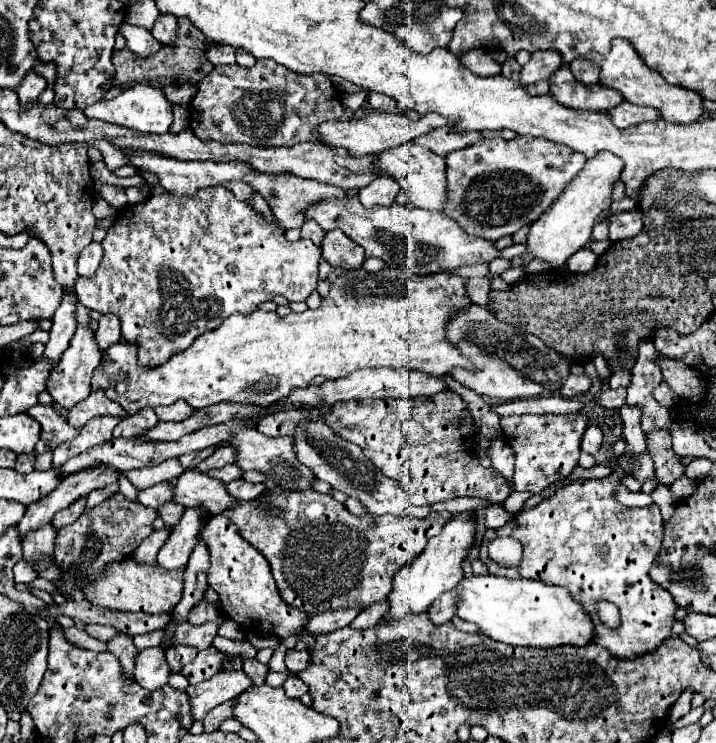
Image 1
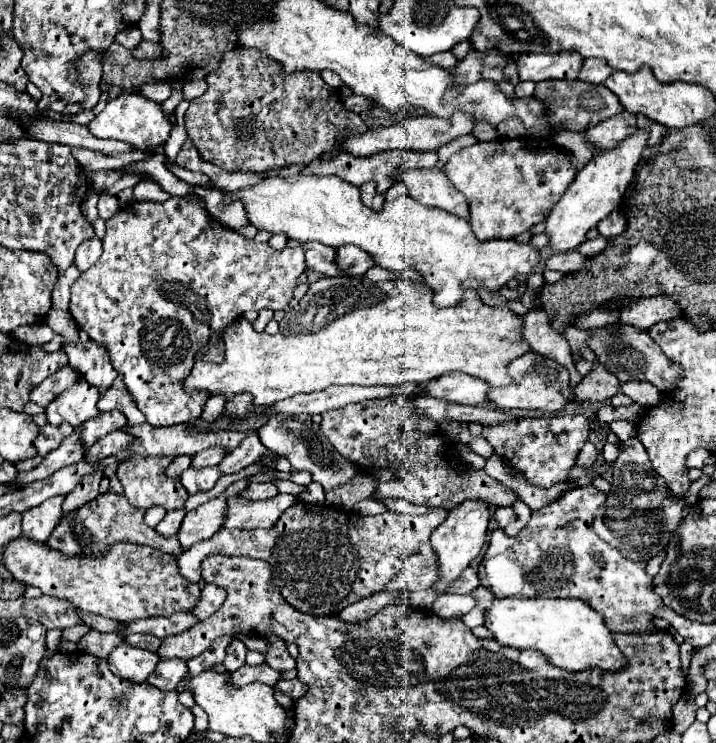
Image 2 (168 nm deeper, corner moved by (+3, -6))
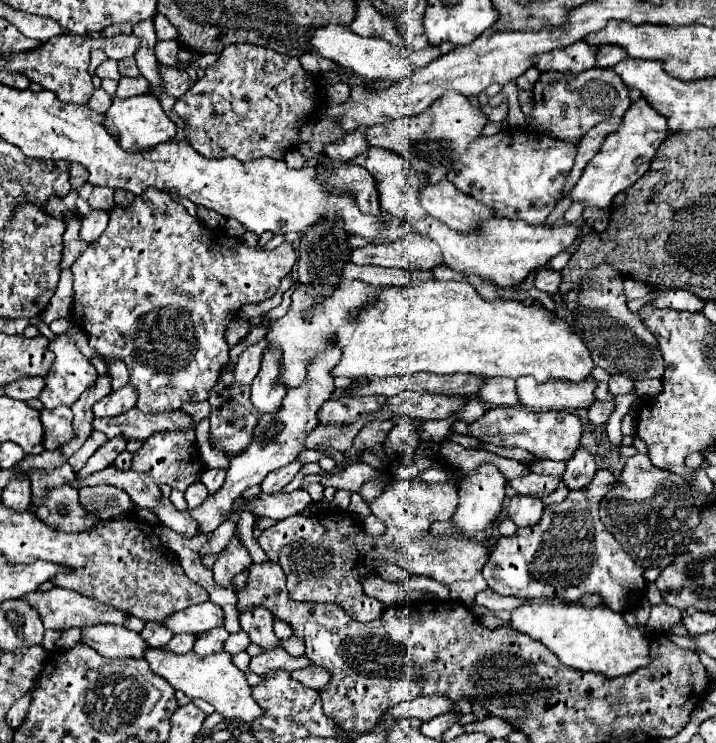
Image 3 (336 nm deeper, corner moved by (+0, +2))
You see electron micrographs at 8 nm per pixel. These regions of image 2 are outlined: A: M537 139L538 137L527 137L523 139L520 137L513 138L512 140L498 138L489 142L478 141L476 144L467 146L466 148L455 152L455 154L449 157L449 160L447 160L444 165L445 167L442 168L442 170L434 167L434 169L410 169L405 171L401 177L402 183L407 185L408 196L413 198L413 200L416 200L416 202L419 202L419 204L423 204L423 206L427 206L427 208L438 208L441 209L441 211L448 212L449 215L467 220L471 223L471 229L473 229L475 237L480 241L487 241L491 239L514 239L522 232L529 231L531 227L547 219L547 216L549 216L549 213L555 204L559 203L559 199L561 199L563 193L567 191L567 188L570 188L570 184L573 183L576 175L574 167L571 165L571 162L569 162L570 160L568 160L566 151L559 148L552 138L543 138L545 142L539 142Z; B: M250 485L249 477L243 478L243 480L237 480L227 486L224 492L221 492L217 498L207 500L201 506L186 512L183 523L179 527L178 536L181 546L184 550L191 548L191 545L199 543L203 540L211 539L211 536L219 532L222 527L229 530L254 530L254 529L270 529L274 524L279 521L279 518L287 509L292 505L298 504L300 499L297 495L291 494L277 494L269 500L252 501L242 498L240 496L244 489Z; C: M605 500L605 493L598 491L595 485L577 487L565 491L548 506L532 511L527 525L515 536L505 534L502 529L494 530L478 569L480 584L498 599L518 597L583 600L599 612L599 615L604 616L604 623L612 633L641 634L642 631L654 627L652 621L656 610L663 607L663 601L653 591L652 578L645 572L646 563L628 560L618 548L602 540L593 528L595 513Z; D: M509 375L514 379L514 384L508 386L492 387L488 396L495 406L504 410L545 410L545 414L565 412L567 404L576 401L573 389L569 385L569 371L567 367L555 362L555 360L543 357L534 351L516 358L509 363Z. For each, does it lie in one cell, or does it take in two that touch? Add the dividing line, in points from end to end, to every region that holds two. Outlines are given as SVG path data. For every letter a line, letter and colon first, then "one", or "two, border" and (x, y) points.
A: two, border (442, 170), (442, 173), (466, 200), (469, 210), (468, 221)
B: two, border (239, 496), (232, 496), (227, 501), (225, 518), (223, 520), (224, 526)
C: one
D: one

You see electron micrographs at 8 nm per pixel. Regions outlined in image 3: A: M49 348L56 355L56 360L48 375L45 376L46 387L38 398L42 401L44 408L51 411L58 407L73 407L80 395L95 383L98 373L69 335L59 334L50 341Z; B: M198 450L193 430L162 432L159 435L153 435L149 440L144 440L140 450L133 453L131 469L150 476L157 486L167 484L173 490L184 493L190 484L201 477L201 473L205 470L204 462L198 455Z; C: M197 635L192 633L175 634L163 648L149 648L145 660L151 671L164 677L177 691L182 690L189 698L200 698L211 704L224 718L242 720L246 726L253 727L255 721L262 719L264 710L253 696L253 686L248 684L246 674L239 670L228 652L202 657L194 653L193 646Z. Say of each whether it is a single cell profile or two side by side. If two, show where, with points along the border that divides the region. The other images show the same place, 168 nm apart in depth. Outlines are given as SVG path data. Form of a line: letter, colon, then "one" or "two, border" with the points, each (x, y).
A: one
B: one
C: two, border (161, 648), (178, 654), (192, 651)

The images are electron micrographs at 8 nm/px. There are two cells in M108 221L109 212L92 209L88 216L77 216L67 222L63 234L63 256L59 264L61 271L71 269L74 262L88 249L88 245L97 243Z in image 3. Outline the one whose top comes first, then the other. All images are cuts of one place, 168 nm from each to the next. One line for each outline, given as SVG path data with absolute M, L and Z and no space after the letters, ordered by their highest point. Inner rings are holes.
M91 210L90 214L81 217L79 236L88 245L97 243L108 226L109 212Z
M81 217L70 219L63 234L63 256L59 267L61 271L71 269L74 262L88 249L88 244L81 240Z

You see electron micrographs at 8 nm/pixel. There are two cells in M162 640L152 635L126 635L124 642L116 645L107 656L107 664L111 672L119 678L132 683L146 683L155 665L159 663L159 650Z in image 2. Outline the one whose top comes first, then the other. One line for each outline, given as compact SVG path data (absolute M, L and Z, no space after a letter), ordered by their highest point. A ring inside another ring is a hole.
M138 633L126 635L124 641L127 642L127 644L135 646L136 648L142 648L142 650L148 650L149 652L155 653L157 653L160 644L162 644L162 640L156 638L156 636Z
M125 641L116 645L106 658L111 672L137 684L146 683L159 659L155 652L136 648Z

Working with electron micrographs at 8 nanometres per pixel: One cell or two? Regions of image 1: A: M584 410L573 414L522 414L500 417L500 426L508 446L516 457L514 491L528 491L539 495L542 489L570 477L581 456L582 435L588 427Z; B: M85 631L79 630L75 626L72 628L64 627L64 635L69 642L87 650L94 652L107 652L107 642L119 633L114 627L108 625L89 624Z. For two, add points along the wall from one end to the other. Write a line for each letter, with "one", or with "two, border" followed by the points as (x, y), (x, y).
A: one
B: two, border (84, 632), (95, 637), (106, 643)

